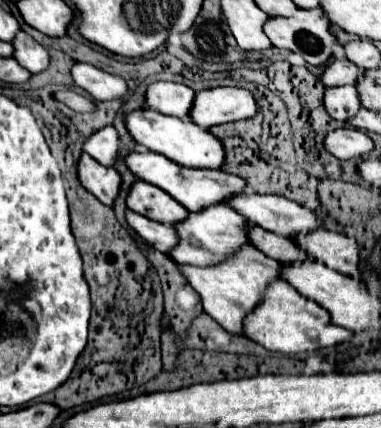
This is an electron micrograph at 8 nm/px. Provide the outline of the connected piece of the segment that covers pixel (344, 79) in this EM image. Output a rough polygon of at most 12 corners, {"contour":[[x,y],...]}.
{"contour":[[335,59],[321,75],[325,87],[357,83],[361,69]]}

